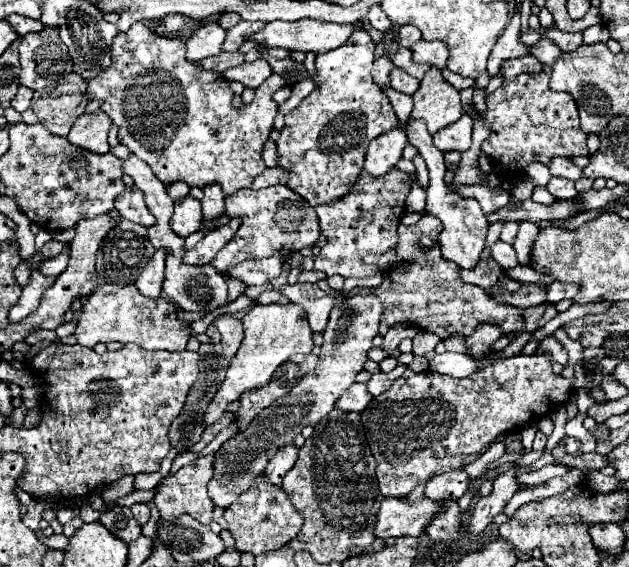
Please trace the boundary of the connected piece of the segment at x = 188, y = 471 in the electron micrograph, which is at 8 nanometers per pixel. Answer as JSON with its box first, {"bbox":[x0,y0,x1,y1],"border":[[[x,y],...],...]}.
{"bbox":[154,453,214,527],"border":[[[212,453],[210,455],[204,455],[204,457],[198,457],[194,463],[184,465],[176,473],[168,473],[166,477],[160,479],[160,483],[156,485],[156,495],[154,495],[154,505],[160,511],[160,517],[158,517],[156,527],[176,521],[182,513],[188,513],[194,519],[198,519],[200,523],[210,525],[214,503],[210,501],[210,497],[206,493],[206,483],[212,479],[212,461],[214,461],[214,455]]]}

